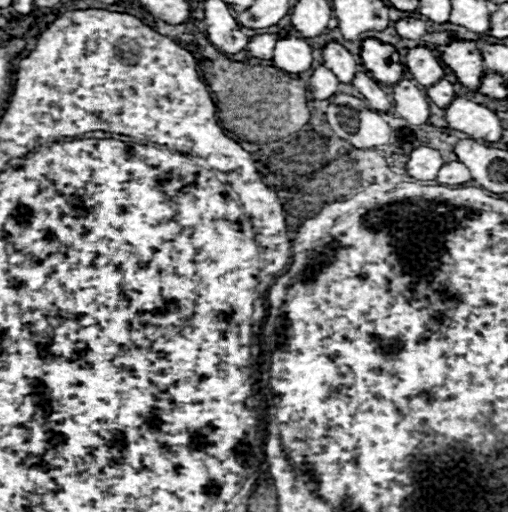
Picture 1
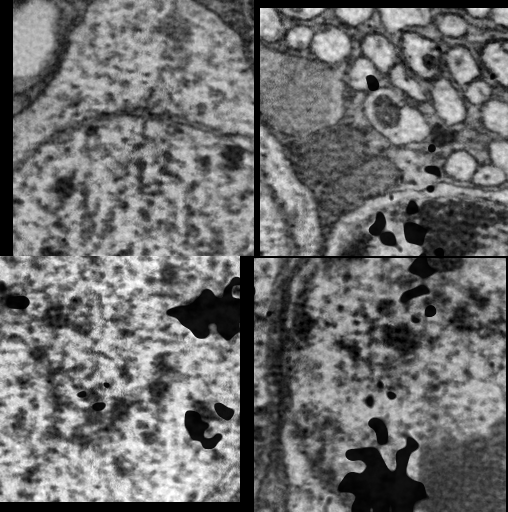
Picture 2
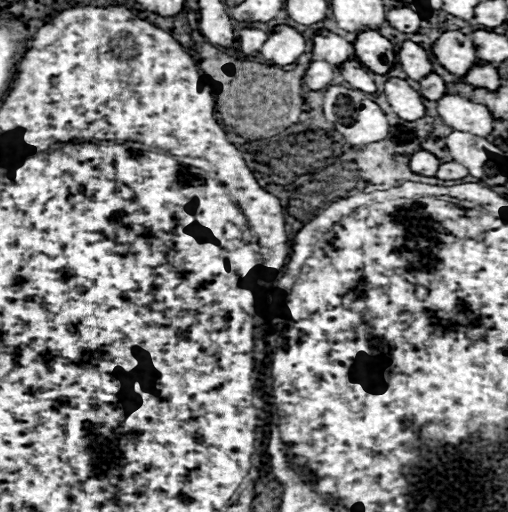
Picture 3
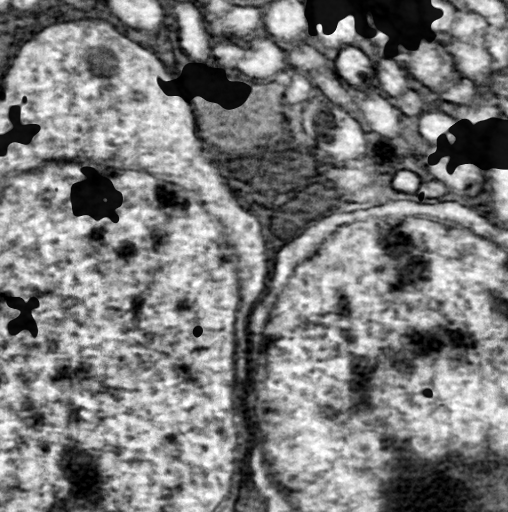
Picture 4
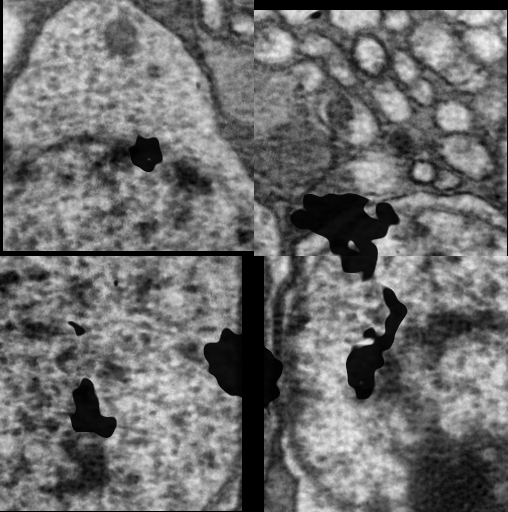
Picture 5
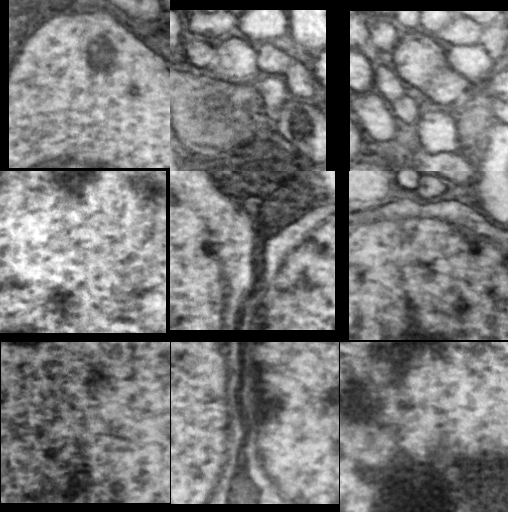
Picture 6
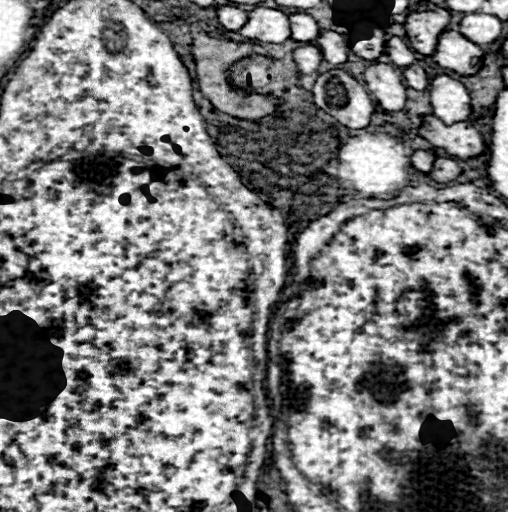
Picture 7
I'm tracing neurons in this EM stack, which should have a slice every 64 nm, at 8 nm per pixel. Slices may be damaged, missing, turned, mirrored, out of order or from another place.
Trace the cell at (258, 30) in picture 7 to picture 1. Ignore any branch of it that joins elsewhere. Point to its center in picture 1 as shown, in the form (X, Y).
(295, 56)

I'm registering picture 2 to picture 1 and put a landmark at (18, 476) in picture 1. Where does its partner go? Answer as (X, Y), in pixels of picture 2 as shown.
(18, 437)

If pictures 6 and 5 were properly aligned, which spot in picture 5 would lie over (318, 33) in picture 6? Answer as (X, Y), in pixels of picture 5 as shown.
(354, 15)

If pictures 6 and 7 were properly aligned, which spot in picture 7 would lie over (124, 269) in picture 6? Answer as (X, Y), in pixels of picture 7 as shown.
(153, 262)

